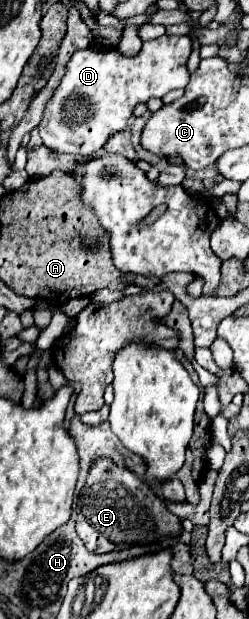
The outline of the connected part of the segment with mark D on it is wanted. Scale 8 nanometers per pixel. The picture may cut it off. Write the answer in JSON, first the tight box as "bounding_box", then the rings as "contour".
{"bounding_box":[40,36,192,154],"contour":[[[160,36],[146,40],[136,56],[124,56],[118,48],[76,50],[66,64],[66,74],[46,102],[40,136],[44,146],[62,154],[94,154],[106,140],[124,130],[134,108],[150,98],[162,98],[174,88],[188,84],[186,62],[192,52],[190,36]]]}

